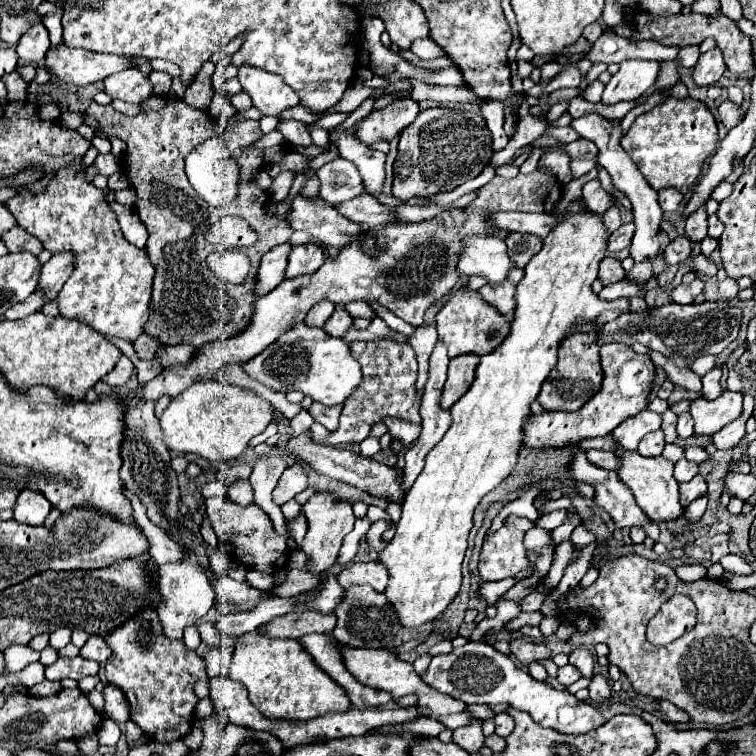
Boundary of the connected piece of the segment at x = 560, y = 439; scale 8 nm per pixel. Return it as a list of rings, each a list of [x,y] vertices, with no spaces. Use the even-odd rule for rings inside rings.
[[[608,343],[600,347],[600,359],[604,371],[600,391],[592,395],[592,399],[588,399],[588,403],[584,403],[584,407],[580,407],[578,411],[542,411],[540,415],[530,415],[522,431],[524,447],[566,447],[588,437],[604,437],[612,433],[620,423],[624,423],[624,419],[634,417],[648,405],[652,381],[656,379],[654,363],[648,355],[638,355],[630,347],[624,347],[620,343]]]

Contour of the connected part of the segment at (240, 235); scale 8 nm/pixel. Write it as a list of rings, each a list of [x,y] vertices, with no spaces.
[[[222,217],[218,223],[214,223],[208,231],[206,231],[206,241],[216,243],[218,247],[248,247],[256,241],[256,233],[252,233],[252,229],[248,227],[248,223],[240,217]]]

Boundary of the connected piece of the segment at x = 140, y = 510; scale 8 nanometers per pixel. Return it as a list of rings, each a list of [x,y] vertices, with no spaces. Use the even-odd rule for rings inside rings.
[[[124,487],[124,495],[126,495],[126,499],[132,503],[132,517],[136,519],[136,525],[144,531],[144,535],[148,535],[148,539],[150,539],[150,543],[152,543],[150,557],[152,557],[158,565],[168,565],[168,563],[182,561],[182,557],[184,557],[184,547],[148,519],[146,507],[140,503],[140,499],[138,499],[130,489]]]

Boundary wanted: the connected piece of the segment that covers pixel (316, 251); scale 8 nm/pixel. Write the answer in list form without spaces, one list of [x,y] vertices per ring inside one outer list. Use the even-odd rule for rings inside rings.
[[[296,245],[288,259],[286,277],[294,279],[298,275],[312,275],[324,265],[324,251],[316,245]]]

